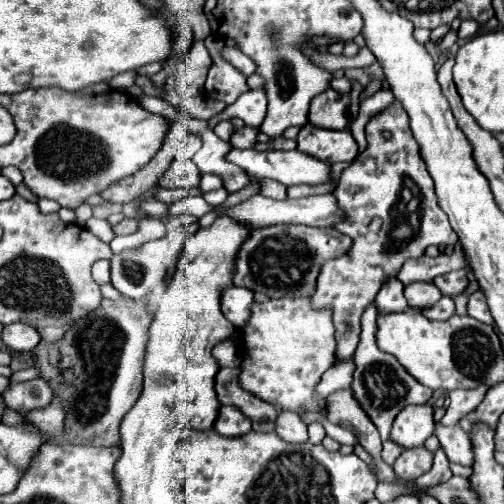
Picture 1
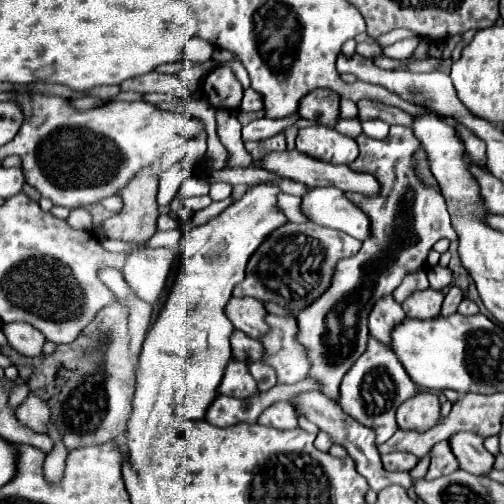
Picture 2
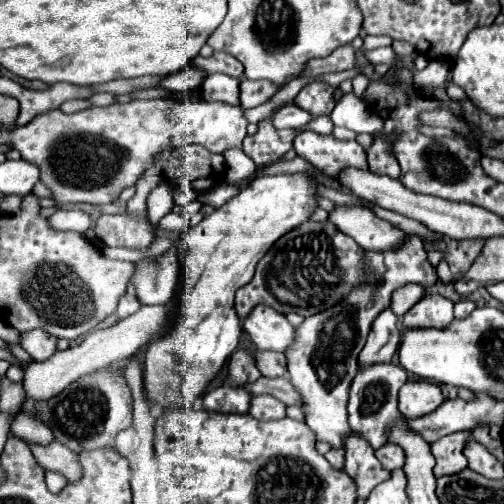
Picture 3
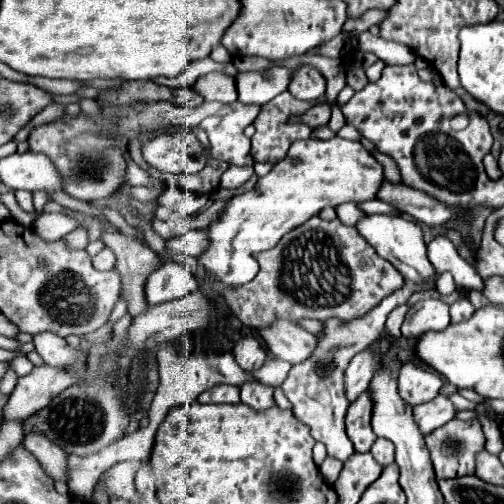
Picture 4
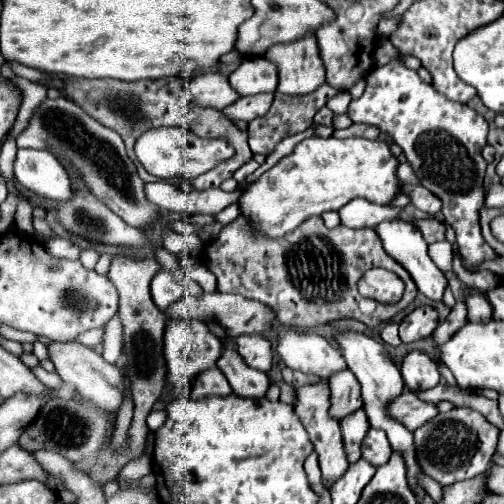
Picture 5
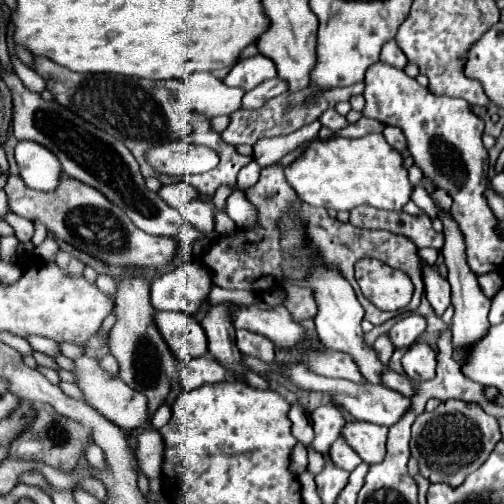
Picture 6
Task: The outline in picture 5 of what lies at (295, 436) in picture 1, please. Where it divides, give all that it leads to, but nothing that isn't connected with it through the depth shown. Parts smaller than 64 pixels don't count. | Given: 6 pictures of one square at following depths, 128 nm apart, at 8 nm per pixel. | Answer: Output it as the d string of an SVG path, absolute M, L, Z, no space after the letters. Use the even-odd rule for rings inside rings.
M224 342L224 356L218 360L218 368L226 374L236 396L264 398L270 388L268 376L260 370L248 368L248 364L238 356L234 342Z

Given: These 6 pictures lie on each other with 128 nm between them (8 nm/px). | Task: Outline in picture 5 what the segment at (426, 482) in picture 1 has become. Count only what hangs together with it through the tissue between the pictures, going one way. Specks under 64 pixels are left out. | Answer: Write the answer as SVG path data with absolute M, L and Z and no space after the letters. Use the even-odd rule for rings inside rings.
M456 408L446 414L438 414L434 420L414 430L414 442L418 450L418 464L426 476L434 478L442 486L450 486L460 480L474 478L490 466L490 458L496 450L498 428L474 410Z

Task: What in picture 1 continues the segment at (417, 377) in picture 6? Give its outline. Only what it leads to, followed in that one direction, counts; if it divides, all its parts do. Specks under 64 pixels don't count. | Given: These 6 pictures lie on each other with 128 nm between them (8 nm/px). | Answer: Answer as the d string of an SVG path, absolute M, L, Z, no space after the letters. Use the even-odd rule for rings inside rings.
M406 406L394 420L390 440L404 450L424 446L428 436L434 432L434 420L432 420L432 406Z

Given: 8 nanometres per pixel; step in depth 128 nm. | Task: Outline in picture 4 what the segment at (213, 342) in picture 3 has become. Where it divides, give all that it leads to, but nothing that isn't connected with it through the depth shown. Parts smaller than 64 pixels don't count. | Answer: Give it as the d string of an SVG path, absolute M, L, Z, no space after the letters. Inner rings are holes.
M334 136L330 140L296 140L286 158L270 174L258 178L254 190L234 196L224 212L208 224L210 246L196 256L210 282L242 286L258 272L254 254L270 250L290 230L316 216L326 206L374 200L384 180L382 164L360 144Z

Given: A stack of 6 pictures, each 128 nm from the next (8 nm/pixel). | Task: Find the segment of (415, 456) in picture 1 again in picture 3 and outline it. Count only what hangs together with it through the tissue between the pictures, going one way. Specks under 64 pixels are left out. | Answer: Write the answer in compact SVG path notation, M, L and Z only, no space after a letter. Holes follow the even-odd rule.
M390 442L384 444L382 448L376 450L376 458L390 472L396 468L404 468L404 450L398 444L390 444Z

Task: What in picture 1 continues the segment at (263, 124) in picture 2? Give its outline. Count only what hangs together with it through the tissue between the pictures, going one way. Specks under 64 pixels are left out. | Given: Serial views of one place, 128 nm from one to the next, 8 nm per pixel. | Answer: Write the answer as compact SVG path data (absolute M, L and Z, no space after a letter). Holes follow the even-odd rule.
M244 126L240 130L234 130L234 134L230 136L230 144L234 148L252 148L256 144L256 134L258 134L256 128Z

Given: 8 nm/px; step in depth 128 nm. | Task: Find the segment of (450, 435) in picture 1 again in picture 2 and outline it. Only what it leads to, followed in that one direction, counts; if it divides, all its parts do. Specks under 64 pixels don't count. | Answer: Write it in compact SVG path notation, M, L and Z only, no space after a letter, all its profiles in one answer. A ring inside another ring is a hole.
M456 432L448 438L448 444L462 470L470 474L486 474L492 470L494 456L484 448L480 436L472 432Z

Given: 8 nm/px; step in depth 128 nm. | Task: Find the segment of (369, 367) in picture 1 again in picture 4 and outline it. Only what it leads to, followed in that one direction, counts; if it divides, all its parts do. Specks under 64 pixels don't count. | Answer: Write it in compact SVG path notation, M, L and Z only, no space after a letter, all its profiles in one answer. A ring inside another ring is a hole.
M366 390L358 396L358 400L350 404L346 414L346 432L356 452L368 452L376 442L376 434L372 432L370 418L372 418L372 398L368 396Z

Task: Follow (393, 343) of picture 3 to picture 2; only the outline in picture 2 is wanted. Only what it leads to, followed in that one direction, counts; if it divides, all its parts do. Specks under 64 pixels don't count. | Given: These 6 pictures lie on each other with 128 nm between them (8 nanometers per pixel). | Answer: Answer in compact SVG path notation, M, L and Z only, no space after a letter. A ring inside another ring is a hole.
M384 296L380 298L380 302L376 302L376 308L372 308L370 312L370 334L382 340L384 344L390 344L392 328L400 324L404 318L406 316L402 304L398 304L392 296Z

